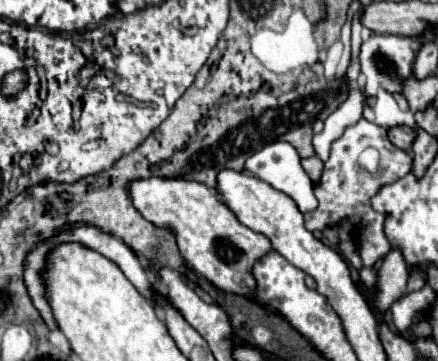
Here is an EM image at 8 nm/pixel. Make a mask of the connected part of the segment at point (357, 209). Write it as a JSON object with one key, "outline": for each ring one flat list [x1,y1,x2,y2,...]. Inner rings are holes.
{"outline":[[361,118,357,124,347,126,343,136,333,142,331,146,331,156,325,162,321,180,315,184,315,196,319,200,319,206,313,212,305,214,305,228,315,232,315,230,325,230,325,228,335,228,343,220,349,220,351,226,359,226,361,232,365,232,365,238,359,238,359,254,363,260,363,266,375,266,381,258,387,256,391,250,385,234,383,234,383,214,377,214,371,208,371,196,385,184,399,180,411,170,411,154,407,150,397,148,387,140,387,130,379,128,375,122,369,122],[375,148,381,154,381,172,371,174,365,168,359,166,359,156,363,150]]}

